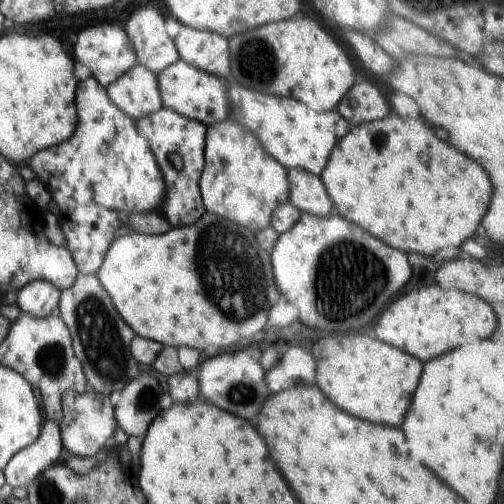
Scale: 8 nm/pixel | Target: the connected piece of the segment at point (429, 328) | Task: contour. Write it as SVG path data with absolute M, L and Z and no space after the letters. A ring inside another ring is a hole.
M422 286L422 288L414 288L414 290L406 288L406 290L408 290L408 294L402 294L396 300L390 301L379 315L376 336L386 344L396 346L396 348L416 356L422 362L428 362L444 352L450 352L450 350L458 348L460 344L472 342L472 338L480 338L480 340L490 338L490 334L496 328L494 310L482 298L478 298L474 294L466 294L466 292L456 289L442 290L438 286Z

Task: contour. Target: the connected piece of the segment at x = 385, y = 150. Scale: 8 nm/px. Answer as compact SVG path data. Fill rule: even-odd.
M388 114L382 120L374 120L372 124L368 122L352 128L350 134L340 138L334 145L319 177L325 184L335 211L346 220L360 226L362 230L368 230L374 238L382 236L378 240L392 248L398 248L402 252L420 252L426 256L434 256L440 248L458 248L464 242L464 238L472 236L474 230L480 226L480 220L486 212L492 194L490 180L476 162L470 162L470 158L458 154L444 140L438 140L422 118L402 120L396 114Z

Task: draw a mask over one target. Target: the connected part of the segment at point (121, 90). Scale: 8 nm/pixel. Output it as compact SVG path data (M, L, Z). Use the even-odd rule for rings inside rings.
M134 65L105 89L110 100L133 121L163 107L157 74L142 65Z

